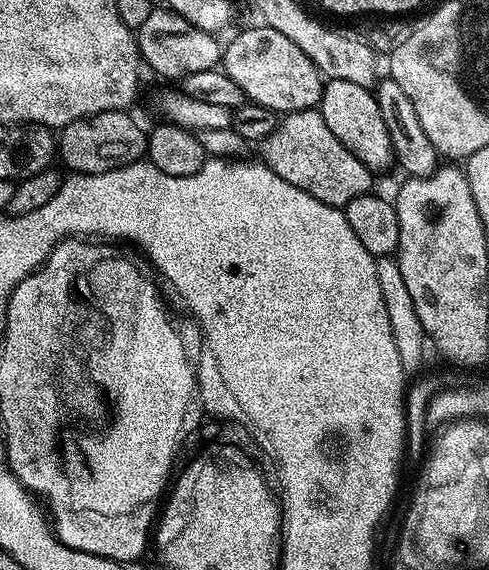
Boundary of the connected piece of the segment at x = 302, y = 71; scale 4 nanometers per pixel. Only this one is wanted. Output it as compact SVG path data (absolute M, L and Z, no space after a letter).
M256 24L250 30L245 30L242 34L237 34L230 40L229 46L223 50L223 69L235 84L245 94L248 101L259 104L268 110L276 110L278 115L295 114L298 110L311 110L320 103L321 87L323 85L323 75L318 70L315 63L299 48L299 44L294 44L292 40L287 40L283 32L275 32L275 28L264 24Z

